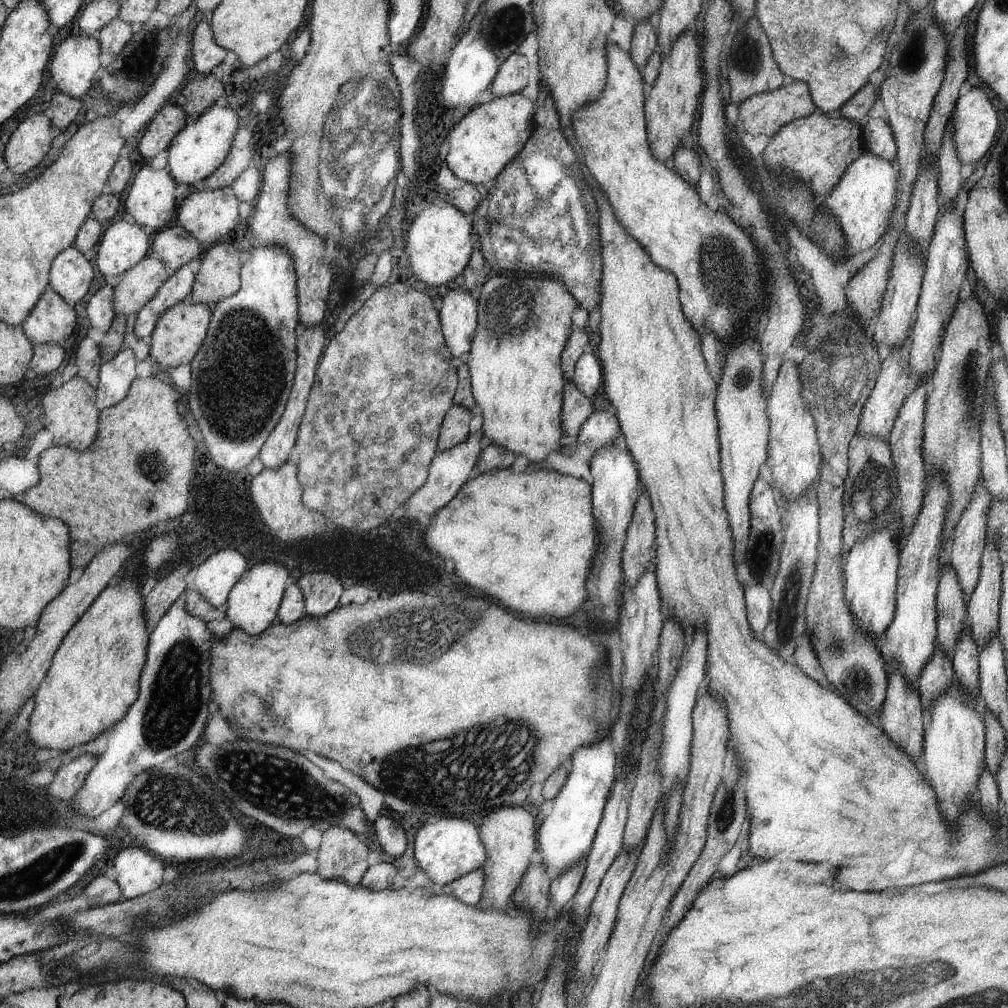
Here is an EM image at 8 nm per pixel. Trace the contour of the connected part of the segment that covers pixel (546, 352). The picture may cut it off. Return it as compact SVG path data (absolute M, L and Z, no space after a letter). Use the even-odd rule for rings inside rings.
M500 274L487 277L481 286L479 328L466 359L473 395L482 408L484 422L481 429L485 437L493 440L481 453L480 473L508 468L518 455L527 456L530 464L537 463L564 446L562 408L566 377L563 375L562 354L571 338L574 328L572 314L578 306L579 302L567 285L552 277L518 276L512 288L510 276Z

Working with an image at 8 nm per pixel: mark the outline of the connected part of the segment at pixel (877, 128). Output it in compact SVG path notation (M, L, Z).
M870 119L863 127L863 144L866 152L896 163L895 138L890 125L883 119Z

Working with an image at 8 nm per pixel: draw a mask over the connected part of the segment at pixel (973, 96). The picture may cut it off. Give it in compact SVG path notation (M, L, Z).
M972 88L967 94L959 96L955 104L951 122L954 122L954 136L956 154L962 164L976 164L990 146L996 140L996 129L998 128L998 114L990 101L990 98L980 88Z

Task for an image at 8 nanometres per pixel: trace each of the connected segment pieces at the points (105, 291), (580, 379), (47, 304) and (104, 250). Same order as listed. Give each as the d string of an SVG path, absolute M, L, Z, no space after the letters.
M108 281L92 296L86 306L86 319L90 319L92 327L99 328L104 333L112 326L117 315L115 309L114 282Z
M584 353L575 368L572 380L574 386L587 397L594 399L602 386L602 378L605 378L603 364L600 364L600 360L594 354Z
M48 287L36 303L34 310L20 325L27 336L35 342L60 345L76 328L78 318L74 308L64 306L64 298Z
M127 217L106 226L92 256L100 272L109 280L111 276L120 278L120 274L142 262L148 248L150 240L142 227Z

